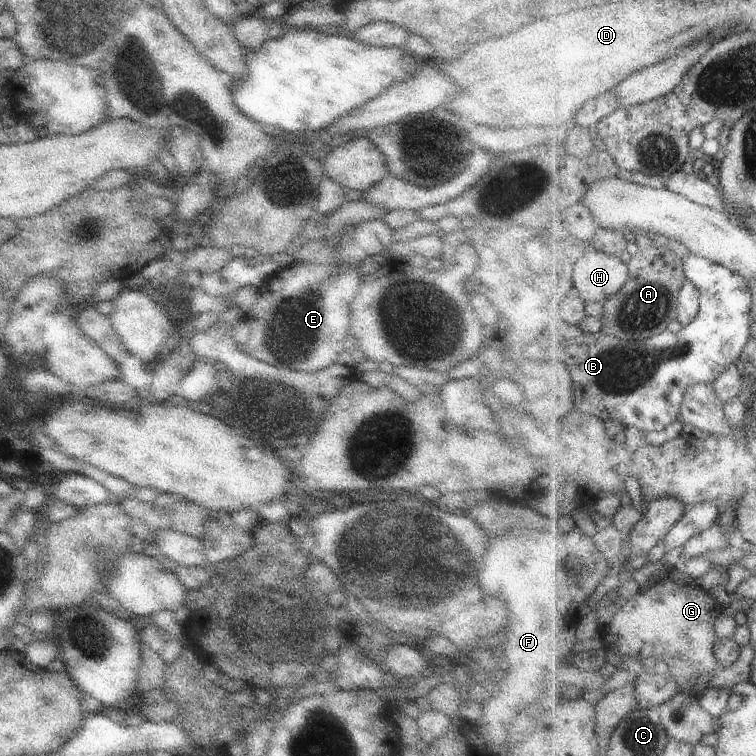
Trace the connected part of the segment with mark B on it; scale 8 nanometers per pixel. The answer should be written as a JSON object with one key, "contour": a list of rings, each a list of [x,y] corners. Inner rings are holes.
{"contour":[[[692,252],[685,258],[685,272],[687,278],[701,291],[701,310],[694,323],[678,333],[667,331],[642,341],[626,341],[604,332],[591,334],[581,327],[555,318],[547,323],[535,324],[532,350],[544,360],[561,360],[568,364],[574,377],[577,412],[582,410],[596,414],[602,420],[618,420],[624,422],[626,427],[634,426],[646,433],[663,431],[680,418],[684,394],[690,386],[696,382],[714,383],[724,374],[724,370],[741,359],[746,344],[750,342],[754,322],[751,314],[751,282],[738,272]]]}

